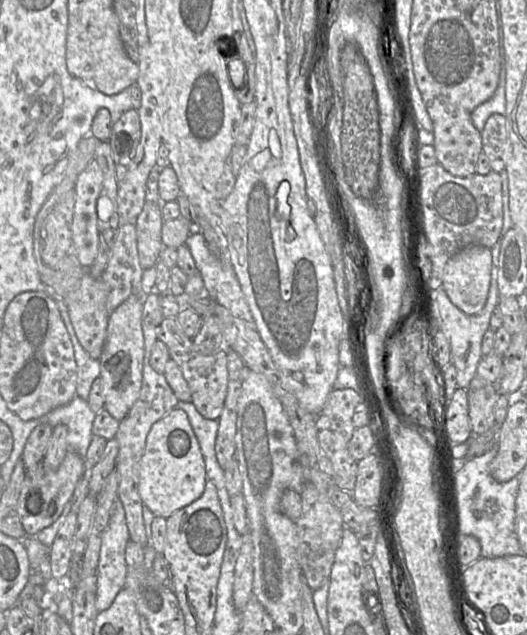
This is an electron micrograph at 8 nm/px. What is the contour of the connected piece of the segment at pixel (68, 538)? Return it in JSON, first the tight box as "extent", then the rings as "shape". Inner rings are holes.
{"extent":[48,512,77,580],"shape":[[[69,512],[60,526],[52,546],[49,548],[48,558],[51,574],[56,580],[69,573],[74,551],[76,526],[77,513]]]}

